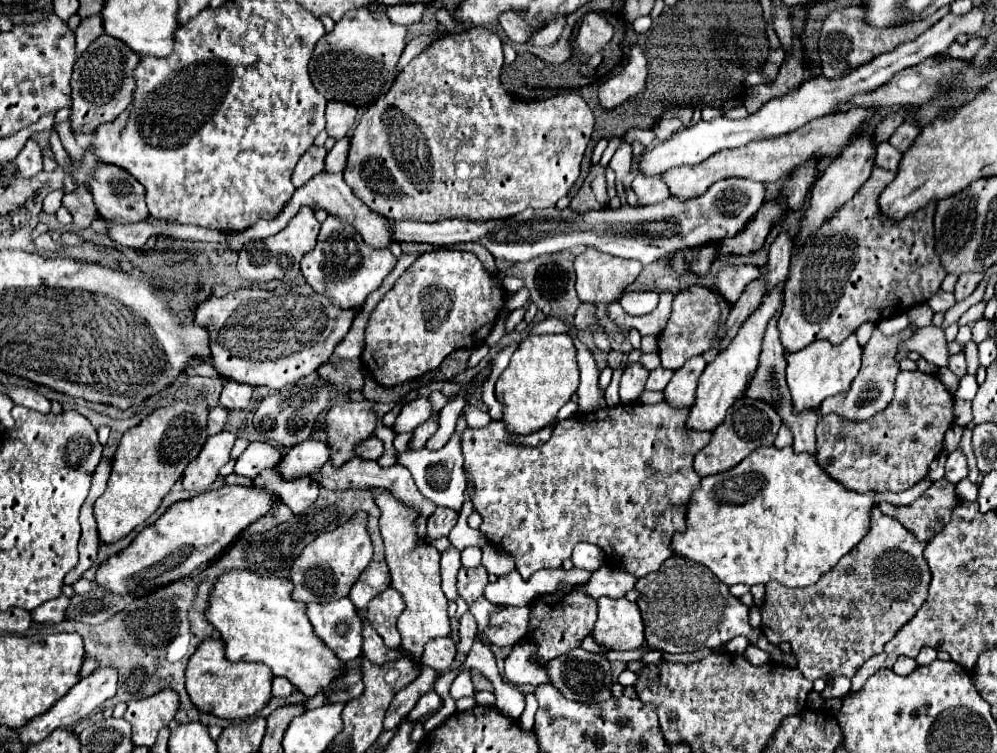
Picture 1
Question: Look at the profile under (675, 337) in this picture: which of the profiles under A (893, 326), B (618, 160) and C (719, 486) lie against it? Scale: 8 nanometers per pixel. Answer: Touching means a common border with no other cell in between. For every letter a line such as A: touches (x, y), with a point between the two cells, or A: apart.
A: apart
B: apart
C: apart

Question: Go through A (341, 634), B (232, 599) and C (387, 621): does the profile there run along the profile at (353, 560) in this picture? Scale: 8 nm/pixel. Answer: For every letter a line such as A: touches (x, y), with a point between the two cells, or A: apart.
A: touches (326, 602)
B: touches (292, 591)
C: apart

